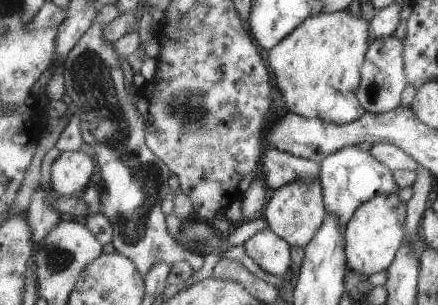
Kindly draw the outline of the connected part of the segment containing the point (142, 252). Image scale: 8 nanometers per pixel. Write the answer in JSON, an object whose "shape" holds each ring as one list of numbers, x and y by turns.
{"shape":[[101,24,92,25,87,31,86,34,76,43,76,46,72,49,72,52,67,54,67,58,64,62,63,75,65,76,65,83,67,86,67,94,72,98,72,108,71,110,75,111,80,116,80,130,82,131,83,140,90,142,94,145,94,148,97,150,95,156,96,162,99,167,100,174,102,176,101,181,97,184,97,187,101,188,101,201,102,210,107,214,107,217,113,222,113,227,115,230,114,240,112,242,115,247,116,252,123,254,126,258,132,259,137,267,141,270,141,275,146,278,147,274,151,272,152,268,155,268,157,264,160,263,175,263,178,261,187,261,194,272,200,270,203,264,203,257,195,253,187,251,171,234,166,226,166,214,162,210,162,202,164,198,171,197,172,193,170,190,170,184,168,184,168,176,170,176,170,167,148,146,146,129,145,129,145,118,140,112,140,109,137,107,138,104,134,104,126,92,126,80,124,80,124,72,122,72,122,66,120,66,120,58,118,58,118,52,114,48,113,42,106,40,104,36,104,26]]}

